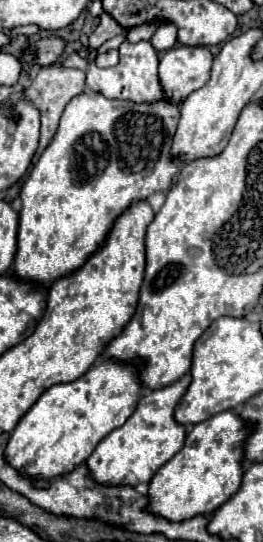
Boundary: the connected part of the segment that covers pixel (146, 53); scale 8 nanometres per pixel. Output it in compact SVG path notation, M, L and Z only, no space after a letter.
M124 41L120 45L120 63L108 69L98 69L96 65L92 65L86 75L86 85L88 89L98 91L108 99L130 99L134 103L162 99L162 87L158 81L156 49L148 41L138 41L138 43Z

